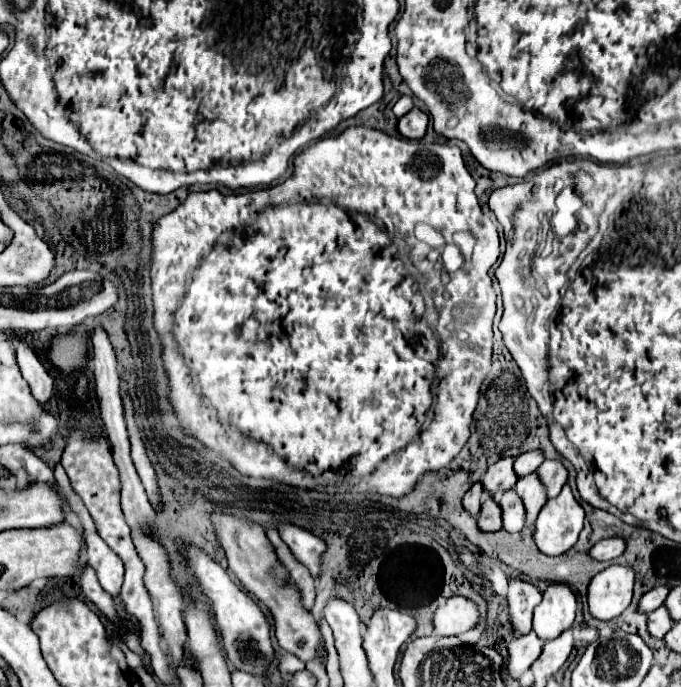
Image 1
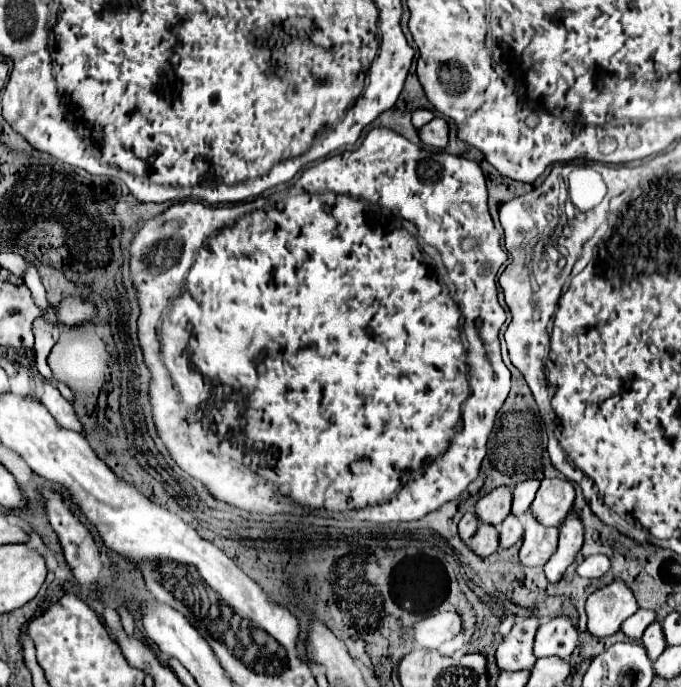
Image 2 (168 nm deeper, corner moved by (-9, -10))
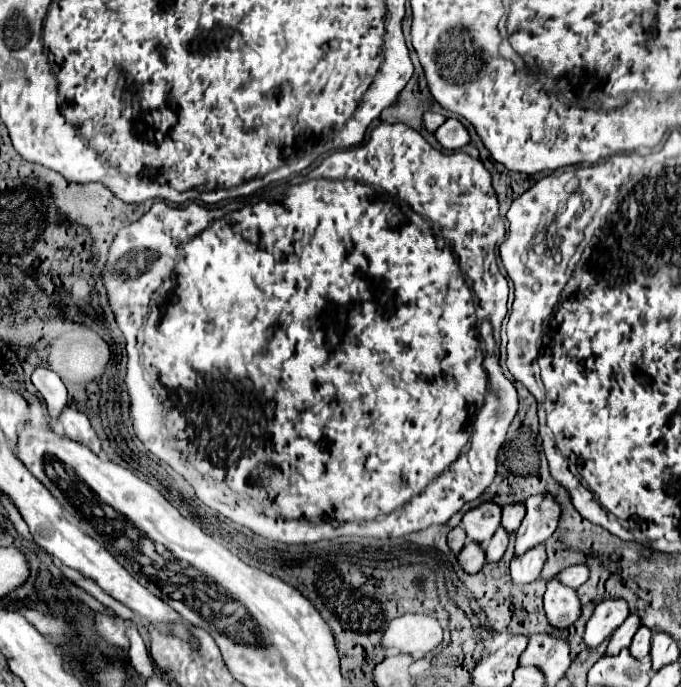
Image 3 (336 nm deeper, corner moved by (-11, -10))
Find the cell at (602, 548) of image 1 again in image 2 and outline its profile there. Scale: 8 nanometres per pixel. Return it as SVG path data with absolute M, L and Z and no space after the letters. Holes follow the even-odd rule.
M591 555L577 567L577 575L579 577L587 577L587 579L595 579L595 577L605 575L607 569L609 569L609 557L605 557L605 555Z

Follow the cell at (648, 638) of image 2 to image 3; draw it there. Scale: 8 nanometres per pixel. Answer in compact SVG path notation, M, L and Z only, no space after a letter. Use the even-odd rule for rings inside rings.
M639 627L639 631L635 633L635 637L633 637L633 643L631 643L631 655L635 657L635 659L645 659L645 657L649 657L649 653L651 653L651 629L649 627Z

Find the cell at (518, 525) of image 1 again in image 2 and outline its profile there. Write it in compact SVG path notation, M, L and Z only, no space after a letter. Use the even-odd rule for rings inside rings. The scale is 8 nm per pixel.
M509 515L501 525L497 525L497 531L499 531L499 547L503 549L511 547L521 539L521 523L519 519L513 519L513 515Z

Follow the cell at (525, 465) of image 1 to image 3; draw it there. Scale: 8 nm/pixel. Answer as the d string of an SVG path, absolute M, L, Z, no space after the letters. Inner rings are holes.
M509 503L503 507L503 519L501 519L501 525L513 533L519 529L521 521L523 521L523 515L525 515L525 503Z

